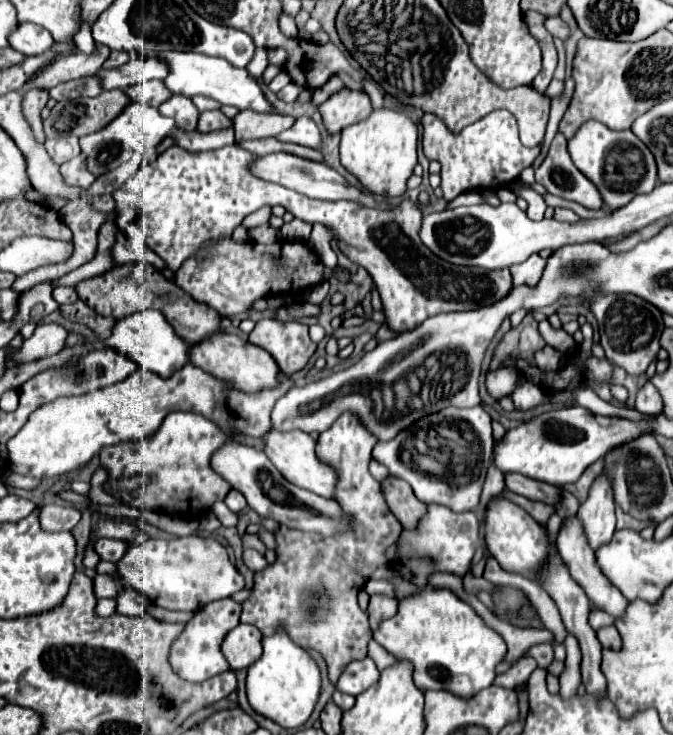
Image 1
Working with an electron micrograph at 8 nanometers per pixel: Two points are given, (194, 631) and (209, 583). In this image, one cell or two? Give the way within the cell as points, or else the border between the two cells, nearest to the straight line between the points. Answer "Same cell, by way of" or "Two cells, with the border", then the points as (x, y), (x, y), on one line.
Two cells, with the border (195, 612), (198, 612), (199, 610), (201, 610), (202, 607), (205, 607), (208, 603), (217, 601), (218, 599), (225, 599), (226, 597), (231, 598)

